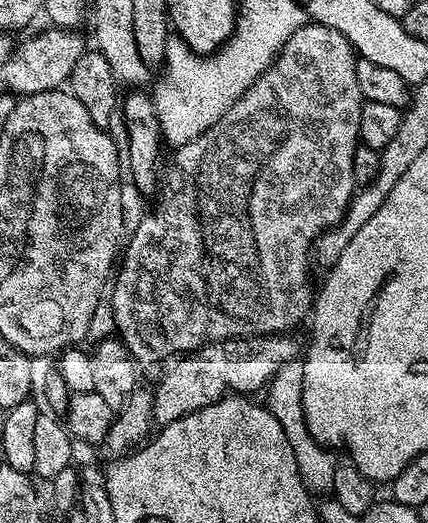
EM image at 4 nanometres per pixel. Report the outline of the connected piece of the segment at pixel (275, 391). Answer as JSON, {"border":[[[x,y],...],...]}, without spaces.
{"border":[[[294,359],[280,367],[271,379],[267,392],[269,391],[269,402],[267,408],[272,413],[280,426],[283,427],[284,437],[291,447],[293,458],[296,459],[297,470],[300,472],[301,481],[307,489],[314,494],[330,494],[334,488],[334,473],[336,471],[336,460],[333,461],[328,448],[318,445],[306,426],[303,415],[302,393],[303,393],[303,367],[302,360]]]}

